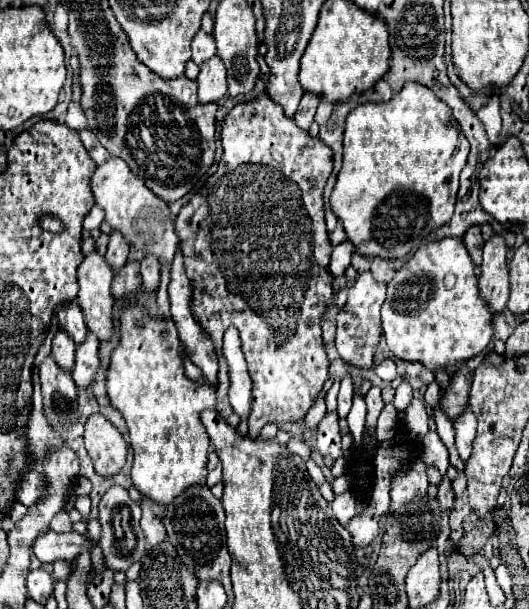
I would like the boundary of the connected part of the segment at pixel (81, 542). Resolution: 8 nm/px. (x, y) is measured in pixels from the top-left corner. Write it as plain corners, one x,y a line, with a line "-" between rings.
45,530
37,536
33,544
33,554
41,562
55,562
55,560
75,560
81,552
91,548
91,540
87,536
69,532
69,534
57,534
53,530

